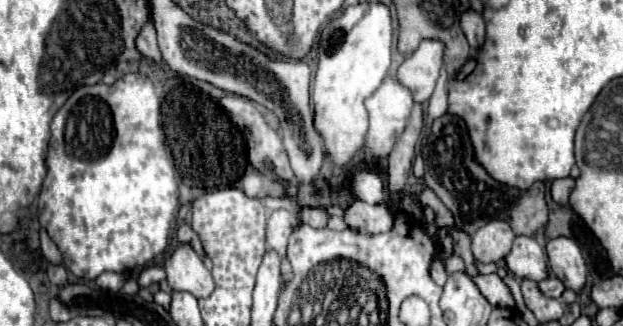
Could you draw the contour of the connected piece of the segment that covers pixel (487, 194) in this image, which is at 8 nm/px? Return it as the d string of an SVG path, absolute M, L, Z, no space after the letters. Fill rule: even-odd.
M445 115L431 125L427 145L423 147L425 161L425 185L429 185L443 205L453 213L455 227L473 235L489 219L509 221L515 235L533 235L547 223L545 185L531 185L527 191L519 191L495 181L485 167L475 159L473 143L467 133L467 125L457 115Z

